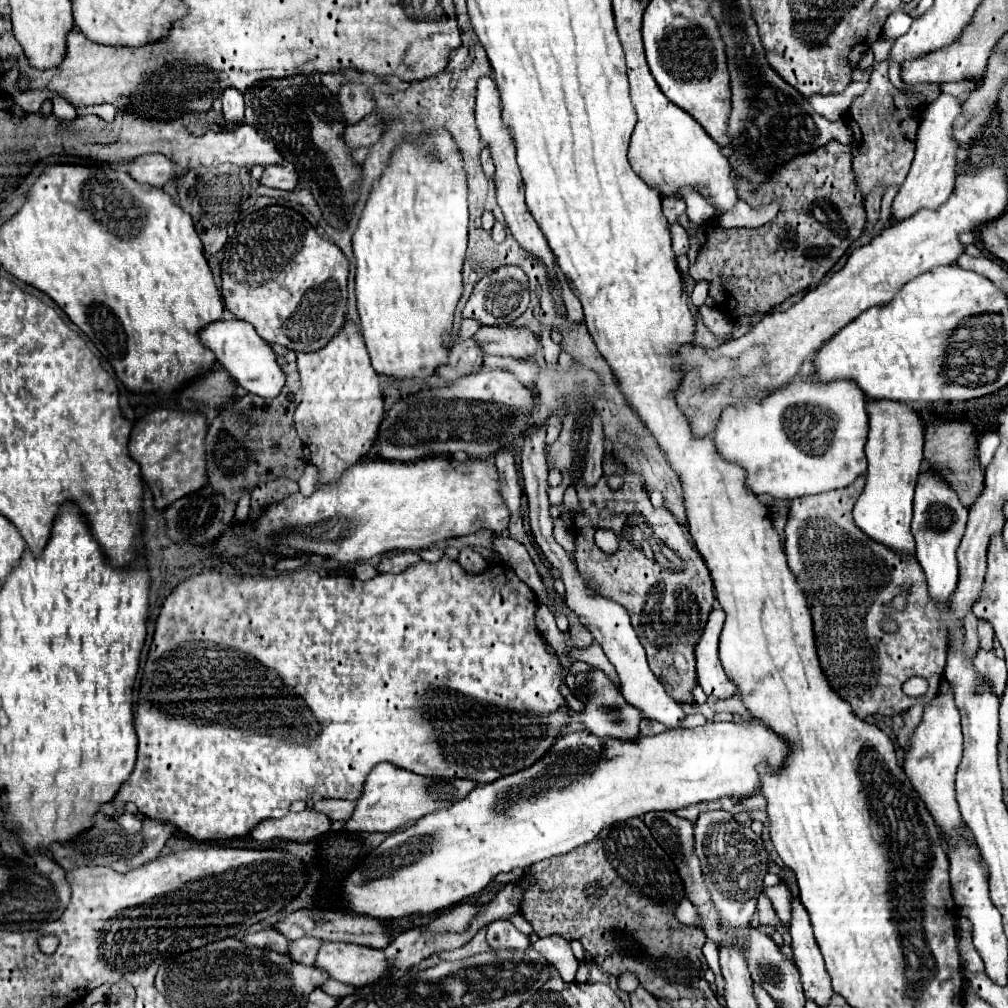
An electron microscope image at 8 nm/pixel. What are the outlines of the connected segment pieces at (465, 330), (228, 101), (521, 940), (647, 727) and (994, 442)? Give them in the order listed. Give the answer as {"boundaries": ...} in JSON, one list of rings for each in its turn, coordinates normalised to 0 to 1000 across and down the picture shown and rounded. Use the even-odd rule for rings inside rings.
{"boundaries":[[[[460,317],[458,323],[456,323],[456,331],[454,331],[454,333],[456,333],[458,337],[464,337],[464,335],[468,335],[476,325],[478,325],[476,319],[472,319],[472,317]]],[[[224,87],[220,93],[220,109],[226,121],[242,119],[242,97],[234,87]]],[[[492,913],[484,919],[484,937],[490,942],[506,940],[506,942],[522,942],[526,938],[526,933],[522,927],[518,927],[506,913]]],[[[638,711],[635,717],[635,728],[638,730],[647,730],[657,727],[662,723],[658,718]]],[[[984,426],[977,429],[974,435],[972,435],[972,440],[970,440],[970,451],[974,462],[980,462],[980,460],[982,460],[982,456],[984,456],[984,452],[986,452],[986,448],[988,448],[991,439],[992,434],[989,429]]]]}

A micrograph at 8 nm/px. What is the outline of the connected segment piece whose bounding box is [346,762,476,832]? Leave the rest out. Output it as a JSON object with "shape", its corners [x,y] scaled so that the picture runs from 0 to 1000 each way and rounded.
{"shape":[[[383,756],[375,758],[365,774],[361,788],[353,794],[355,800],[351,804],[351,810],[343,815],[343,823],[347,825],[391,825],[397,819],[411,817],[419,810],[446,802],[448,798],[462,792],[472,782],[470,774],[464,772],[423,772],[393,760],[387,760]]]}

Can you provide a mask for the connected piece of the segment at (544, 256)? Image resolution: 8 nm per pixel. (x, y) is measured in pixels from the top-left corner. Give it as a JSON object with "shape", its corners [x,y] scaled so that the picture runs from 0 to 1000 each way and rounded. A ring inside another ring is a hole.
{"shape":[[[476,77],[474,79],[472,123],[474,123],[474,129],[476,129],[478,137],[480,137],[480,141],[488,149],[488,157],[490,157],[490,163],[492,163],[492,194],[494,194],[494,202],[496,202],[496,206],[500,210],[502,222],[504,222],[508,234],[512,236],[512,240],[522,250],[526,250],[528,254],[532,254],[534,258],[538,258],[538,262],[544,266],[544,282],[546,282],[546,288],[550,292],[552,310],[554,310],[554,313],[562,313],[562,304],[560,304],[558,294],[556,294],[556,278],[554,278],[554,272],[550,268],[552,256],[550,256],[548,248],[544,246],[544,240],[542,240],[540,232],[536,232],[538,228],[530,220],[530,216],[528,216],[528,212],[526,212],[526,208],[522,204],[522,198],[520,198],[520,183],[518,183],[516,167],[512,163],[512,141],[510,141],[504,125],[498,119],[498,101],[496,101],[496,93],[494,93],[494,87],[492,87],[492,83],[490,83],[488,77]]]}

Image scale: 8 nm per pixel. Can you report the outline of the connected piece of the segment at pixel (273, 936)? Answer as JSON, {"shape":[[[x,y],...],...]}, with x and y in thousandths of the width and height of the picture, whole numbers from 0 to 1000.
{"shape":[[[262,921],[258,925],[252,925],[252,927],[246,927],[242,931],[242,935],[246,938],[256,938],[256,940],[268,940],[268,942],[274,942],[274,944],[286,944],[288,940],[288,933],[282,931],[280,927],[276,927],[272,921]]]}

